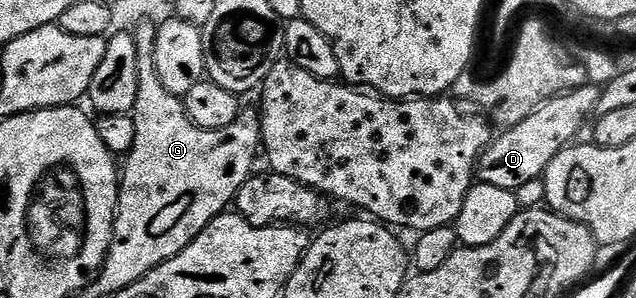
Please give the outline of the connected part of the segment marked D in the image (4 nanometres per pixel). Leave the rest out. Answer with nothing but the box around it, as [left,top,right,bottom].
[476,84,602,192]

